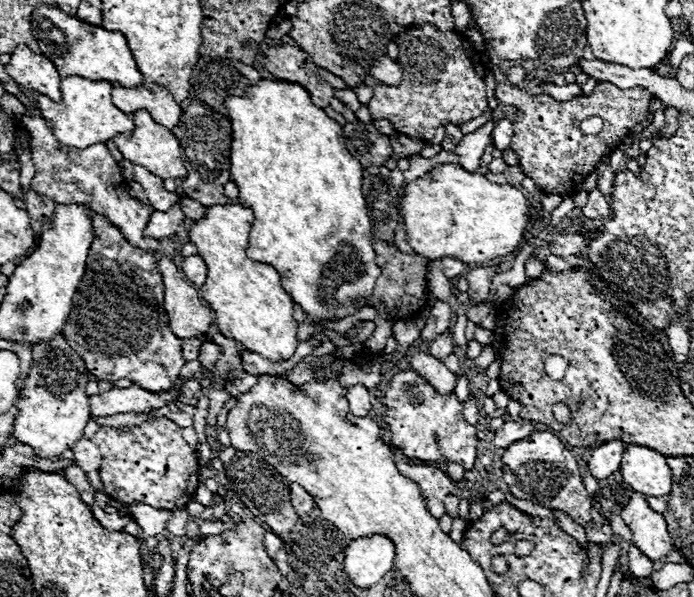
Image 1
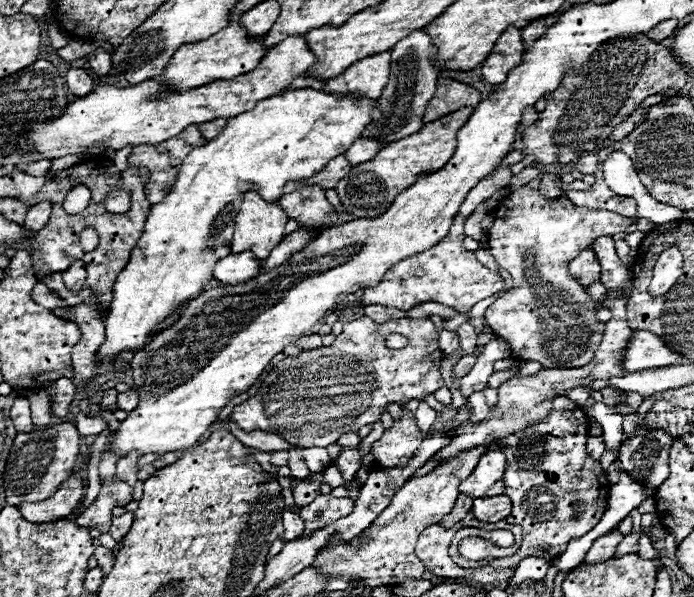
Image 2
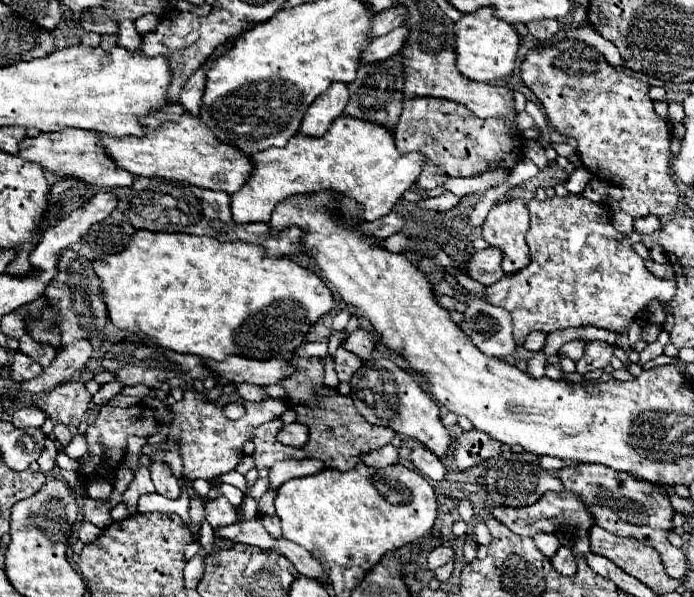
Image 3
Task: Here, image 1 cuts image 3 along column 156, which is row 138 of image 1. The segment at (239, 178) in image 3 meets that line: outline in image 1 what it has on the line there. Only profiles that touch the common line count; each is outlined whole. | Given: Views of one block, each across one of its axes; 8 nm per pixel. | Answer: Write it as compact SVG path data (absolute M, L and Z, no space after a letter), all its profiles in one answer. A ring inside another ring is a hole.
M136 110L132 114L132 120L136 124L134 132L128 132L128 134L122 132L122 134L112 138L116 142L116 146L118 146L118 150L122 152L122 156L132 164L148 168L152 174L160 176L162 180L166 180L166 178L184 178L188 174L188 170L184 166L180 140L168 128L154 122L154 118L150 116L148 110Z

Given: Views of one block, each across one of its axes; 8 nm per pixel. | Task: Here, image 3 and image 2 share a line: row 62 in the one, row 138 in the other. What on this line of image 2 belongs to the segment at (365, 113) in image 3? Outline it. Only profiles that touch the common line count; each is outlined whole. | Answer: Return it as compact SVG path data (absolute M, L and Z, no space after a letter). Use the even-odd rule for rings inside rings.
M422 30L412 32L410 36L406 36L392 48L390 82L384 88L382 96L378 98L376 108L372 110L374 122L368 124L368 128L364 128L362 138L380 136L374 140L378 140L382 146L386 146L386 144L402 140L422 128L422 124L424 124L422 114L424 114L424 108L428 106L428 100L432 100L432 96L434 96L436 80L438 80L438 72L432 66L434 54L436 54L436 48Z

